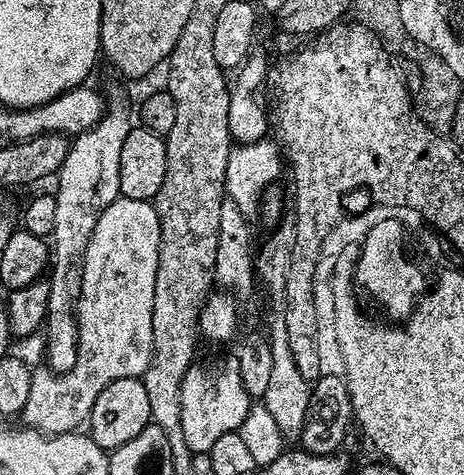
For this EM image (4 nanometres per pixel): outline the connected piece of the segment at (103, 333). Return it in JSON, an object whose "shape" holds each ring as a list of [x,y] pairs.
{"shape":[[[118,198],[102,213],[98,219],[98,225],[94,225],[94,233],[90,235],[90,245],[86,245],[84,254],[84,264],[82,265],[82,285],[80,286],[80,296],[76,302],[76,326],[80,329],[80,344],[78,345],[78,357],[74,361],[74,369],[69,371],[55,372],[49,371],[47,366],[37,366],[32,373],[30,381],[30,394],[27,397],[26,405],[22,412],[22,419],[29,428],[35,429],[46,435],[66,435],[77,430],[76,427],[87,420],[88,415],[94,409],[94,401],[98,401],[98,393],[110,381],[119,379],[138,379],[144,374],[144,370],[150,365],[152,356],[152,338],[154,337],[154,277],[158,273],[158,249],[160,248],[160,218],[156,212],[155,206],[146,199],[126,199]]]}

